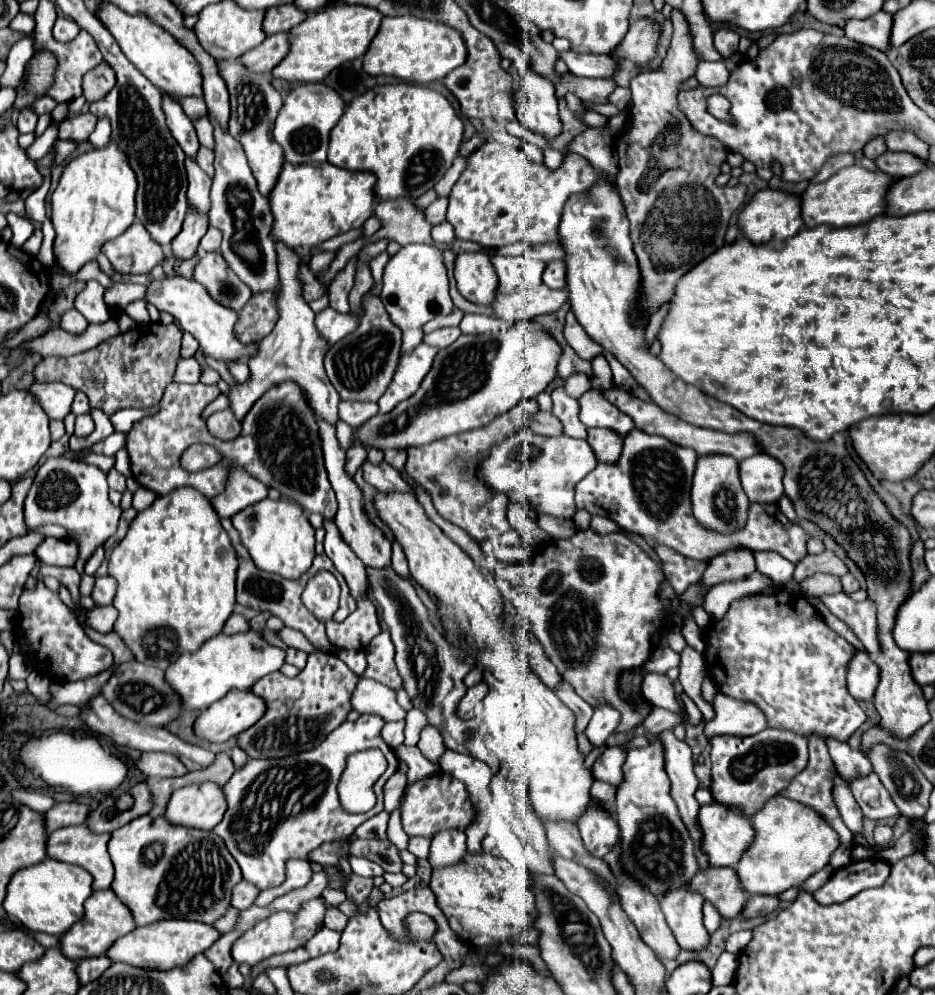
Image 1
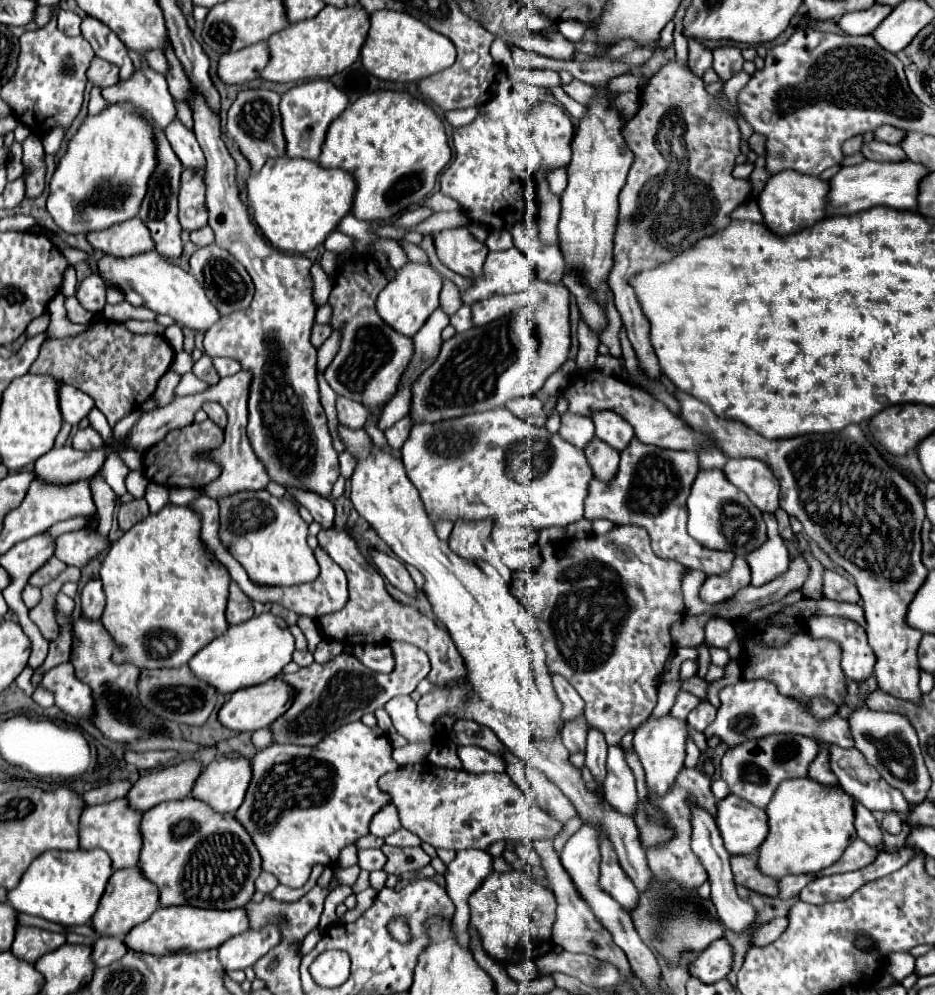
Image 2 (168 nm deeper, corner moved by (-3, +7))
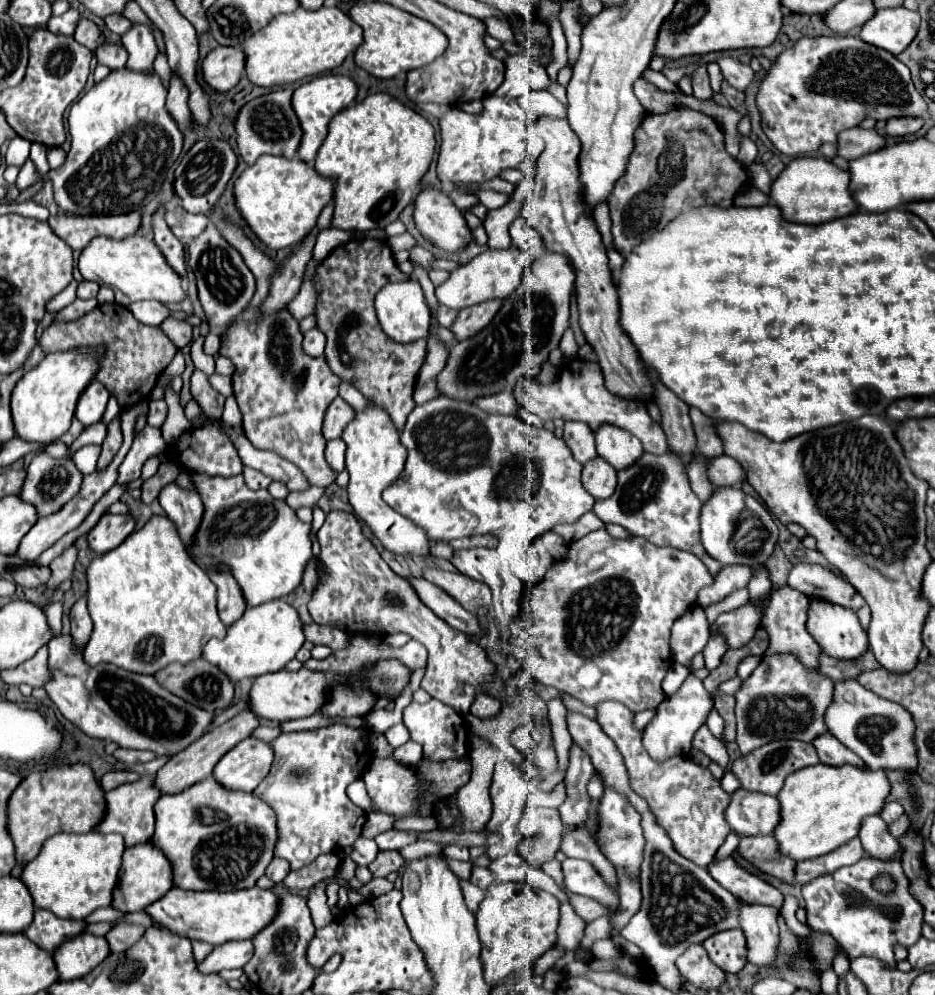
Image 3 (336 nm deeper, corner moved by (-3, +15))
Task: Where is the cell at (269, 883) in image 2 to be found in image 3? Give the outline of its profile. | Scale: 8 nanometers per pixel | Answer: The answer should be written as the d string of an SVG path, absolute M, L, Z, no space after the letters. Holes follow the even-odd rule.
M273 859L271 863L269 863L269 867L267 867L267 871L265 871L265 875L273 881L273 883L281 883L285 877L287 877L287 873L289 873L291 869L289 869L289 865L287 865L287 861L281 861L281 859Z

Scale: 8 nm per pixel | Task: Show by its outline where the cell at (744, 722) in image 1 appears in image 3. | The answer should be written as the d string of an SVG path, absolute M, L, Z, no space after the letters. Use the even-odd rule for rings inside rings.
M793 655L763 659L741 683L735 699L737 745L741 753L749 753L775 739L813 741L829 731L825 725L825 711L833 703L833 683L819 671L807 671Z

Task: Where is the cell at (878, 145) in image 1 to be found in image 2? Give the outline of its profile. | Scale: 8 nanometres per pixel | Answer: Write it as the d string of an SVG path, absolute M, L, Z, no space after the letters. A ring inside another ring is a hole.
M883 125L883 127L875 129L875 137L879 141L885 141L885 143L901 143L903 135L907 135L907 133L901 131L901 129L895 129L891 125Z

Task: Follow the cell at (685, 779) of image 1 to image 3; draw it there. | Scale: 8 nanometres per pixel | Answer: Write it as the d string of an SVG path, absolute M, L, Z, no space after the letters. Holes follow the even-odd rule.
M753 903L739 905L741 931L747 939L747 957L755 965L769 965L775 959L779 941L777 909Z

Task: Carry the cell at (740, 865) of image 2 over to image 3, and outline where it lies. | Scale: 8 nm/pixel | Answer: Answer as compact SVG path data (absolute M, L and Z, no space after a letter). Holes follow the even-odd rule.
M771 835L741 837L737 851L743 859L747 859L759 871L763 871L771 877L777 877L785 883L793 883L795 861L791 861L789 857L783 857L779 853L775 837L771 837Z

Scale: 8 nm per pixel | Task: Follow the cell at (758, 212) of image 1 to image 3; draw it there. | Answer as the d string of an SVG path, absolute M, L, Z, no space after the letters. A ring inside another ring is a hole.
M797 157L773 181L769 197L781 209L785 221L819 225L857 211L857 205L847 193L847 181L849 173L835 167L825 157Z

